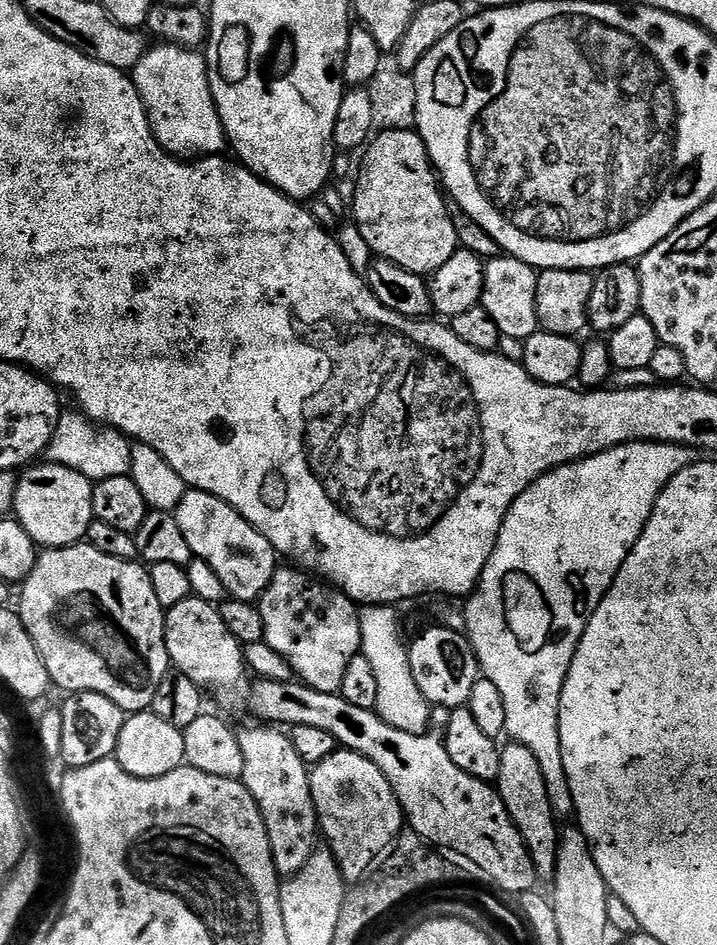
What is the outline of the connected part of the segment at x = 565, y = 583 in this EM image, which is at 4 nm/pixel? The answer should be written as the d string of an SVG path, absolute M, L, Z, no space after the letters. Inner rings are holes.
M641 442L638 444L623 444L617 448L612 448L608 452L600 452L597 456L589 456L578 460L574 464L564 464L560 468L552 469L545 476L539 476L523 494L516 497L516 501L510 506L510 510L502 522L502 530L498 534L494 554L490 554L490 562L483 574L480 575L480 583L476 591L467 597L468 609L462 612L462 624L466 629L468 640L472 643L476 660L480 663L483 679L494 682L494 686L498 686L498 690L502 694L502 702L506 706L506 726L504 731L507 739L526 746L526 750L530 750L530 754L534 754L534 758L538 758L542 778L546 778L546 794L550 798L552 812L557 818L571 817L574 812L570 786L566 778L566 766L562 766L562 742L560 741L560 699L562 698L562 686L566 682L568 667L574 658L578 642L582 638L594 610L600 604L600 599L608 593L608 587L618 574L622 562L626 562L630 550L638 542L638 538L658 502L662 490L683 468L693 463L693 453L681 445Z

